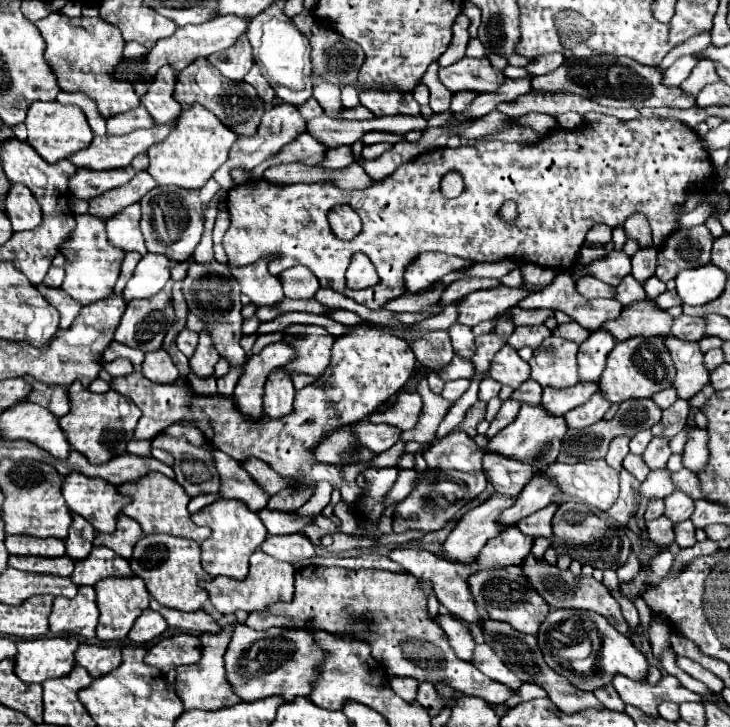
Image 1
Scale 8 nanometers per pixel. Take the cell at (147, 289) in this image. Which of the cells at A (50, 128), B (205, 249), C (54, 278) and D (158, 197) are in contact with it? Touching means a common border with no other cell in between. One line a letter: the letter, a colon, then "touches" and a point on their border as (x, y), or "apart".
A: apart
B: apart
C: apart
D: touches (161, 254)

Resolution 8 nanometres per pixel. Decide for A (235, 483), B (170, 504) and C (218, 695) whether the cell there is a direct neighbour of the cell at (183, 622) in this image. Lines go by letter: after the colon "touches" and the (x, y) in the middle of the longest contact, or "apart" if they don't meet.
A: apart
B: apart
C: touches (210, 632)

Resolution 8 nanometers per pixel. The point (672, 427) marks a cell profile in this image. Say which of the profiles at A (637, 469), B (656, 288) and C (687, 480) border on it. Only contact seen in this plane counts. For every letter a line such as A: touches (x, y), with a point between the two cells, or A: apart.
A: apart
B: apart
C: apart

